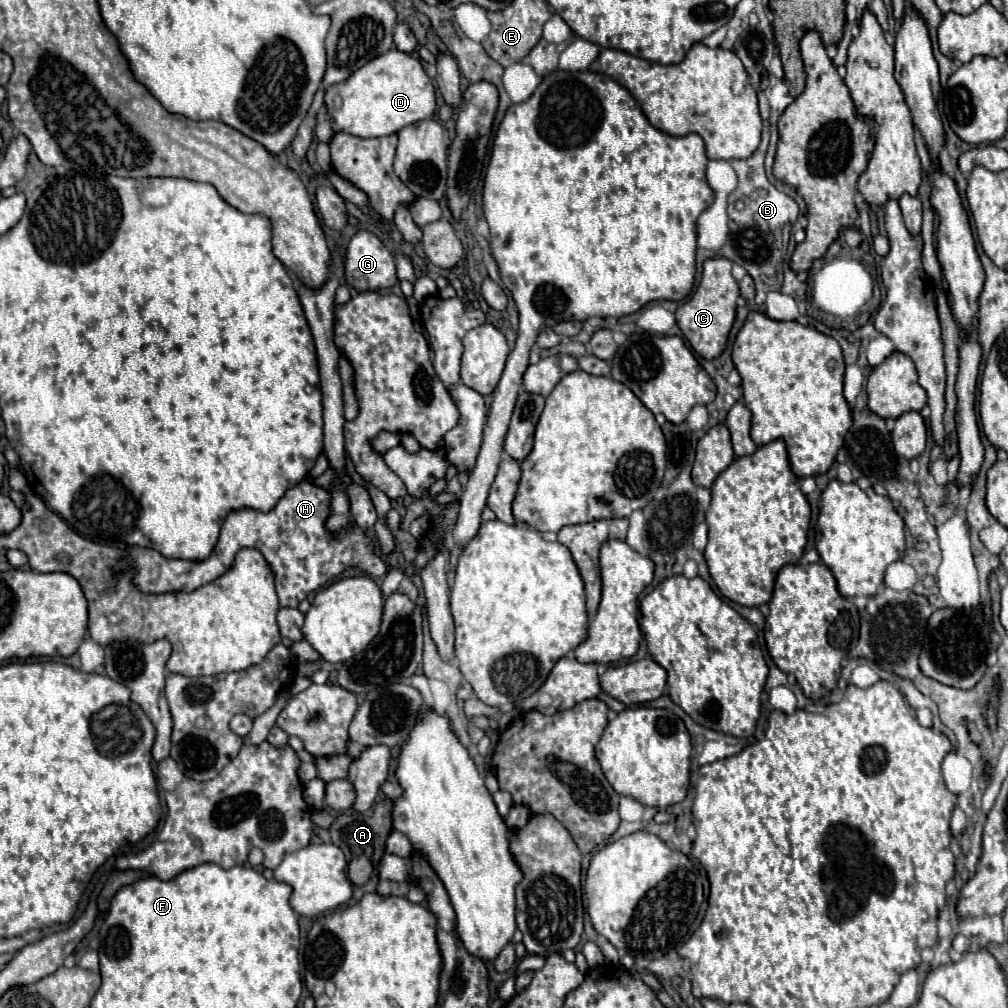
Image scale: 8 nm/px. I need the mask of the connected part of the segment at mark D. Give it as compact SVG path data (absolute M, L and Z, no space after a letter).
M391 48L355 70L345 82L325 90L325 106L333 120L335 132L347 132L359 138L379 138L399 132L407 124L431 118L437 110L435 88L425 74L419 58Z

